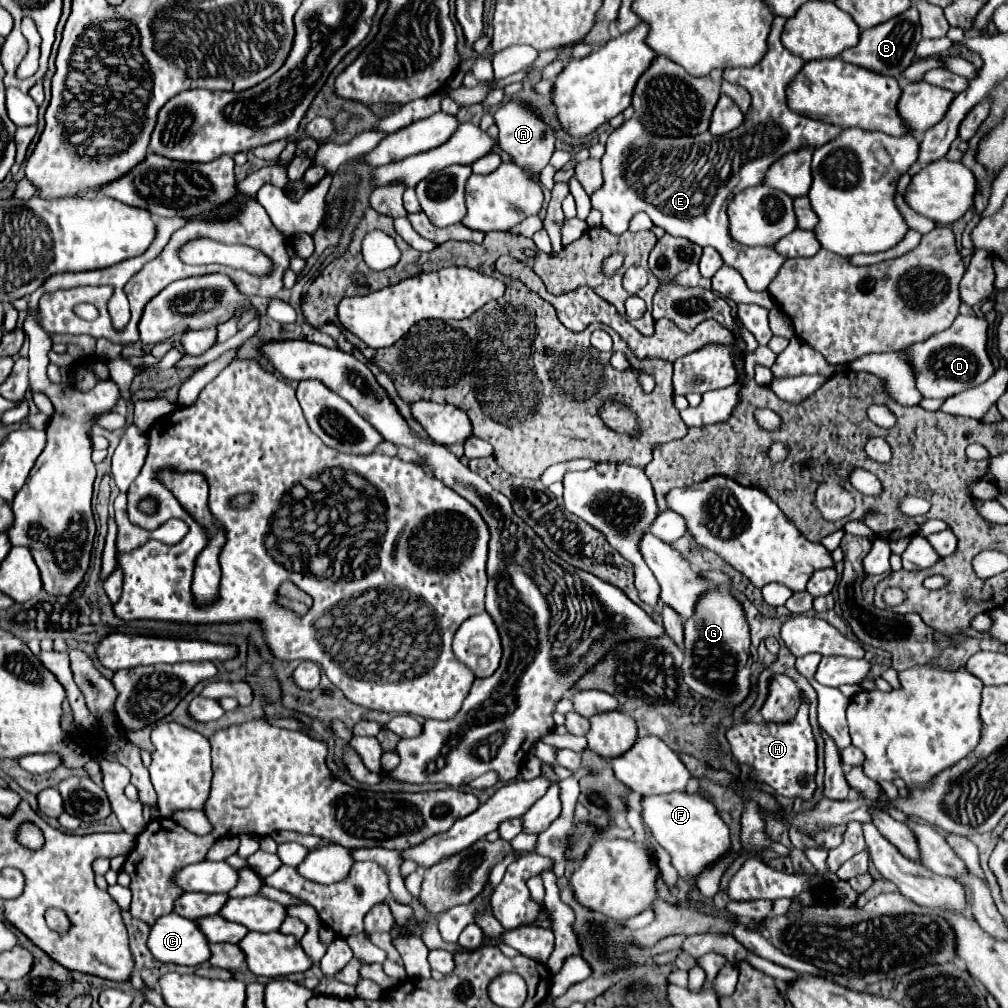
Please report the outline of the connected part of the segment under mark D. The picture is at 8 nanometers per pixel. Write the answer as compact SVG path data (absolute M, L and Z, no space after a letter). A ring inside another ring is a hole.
M958 315L946 331L928 341L908 347L910 363L916 369L916 385L924 397L948 399L970 387L986 383L994 375L994 365L988 355L988 321L982 317Z

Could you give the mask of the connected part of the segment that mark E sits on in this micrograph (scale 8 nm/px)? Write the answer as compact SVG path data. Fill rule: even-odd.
M776 17L768 35L768 51L760 63L750 69L726 69L724 79L742 85L752 95L752 105L744 117L744 123L720 137L702 133L696 137L652 137L640 129L640 121L634 117L614 129L606 141L606 153L602 157L604 185L590 197L592 207L602 213L602 225L622 235L628 229L628 221L634 213L644 211L650 215L656 227L662 227L674 237L684 237L702 247L714 247L728 267L734 267L744 277L750 291L766 291L770 281L786 257L778 255L774 247L748 249L736 245L728 237L726 207L732 197L746 189L760 185L768 165L782 155L796 151L804 145L820 147L836 139L842 129L822 121L814 121L804 115L796 115L786 105L786 85L802 69L804 61L788 53L780 43L780 33L786 19Z

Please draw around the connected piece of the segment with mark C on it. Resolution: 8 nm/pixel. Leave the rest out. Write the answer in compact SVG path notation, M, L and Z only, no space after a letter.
M176 913L162 915L150 929L148 937L148 949L160 963L176 963L176 965L202 965L208 961L208 941L206 937L196 929L196 923L190 919L184 919Z

